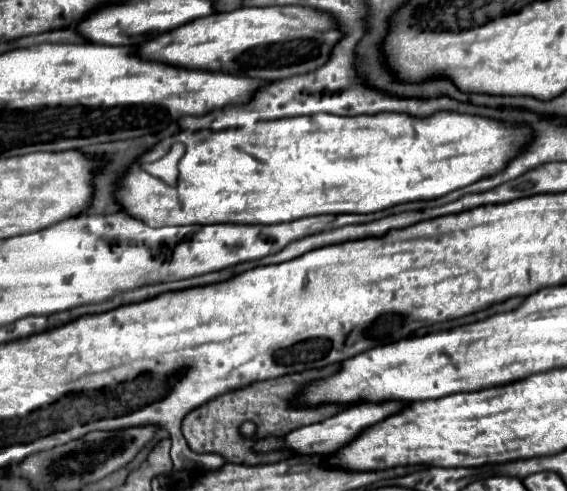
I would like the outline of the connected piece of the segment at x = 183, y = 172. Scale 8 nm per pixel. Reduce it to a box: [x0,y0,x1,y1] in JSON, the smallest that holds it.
[115,113,531,227]

